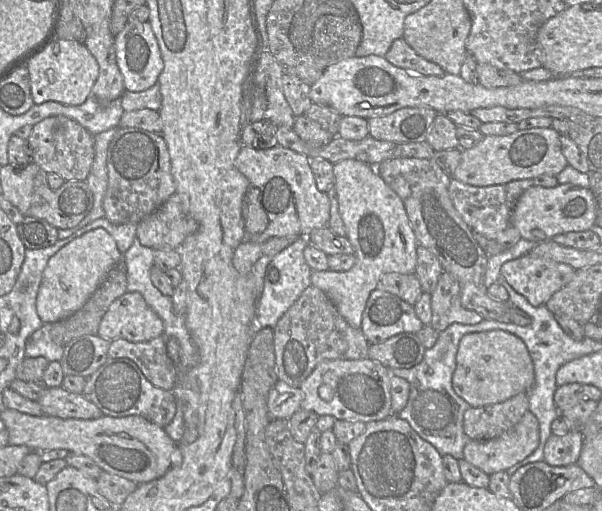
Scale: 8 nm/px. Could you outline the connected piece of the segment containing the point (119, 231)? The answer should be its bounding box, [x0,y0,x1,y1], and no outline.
[35,218,137,254]

